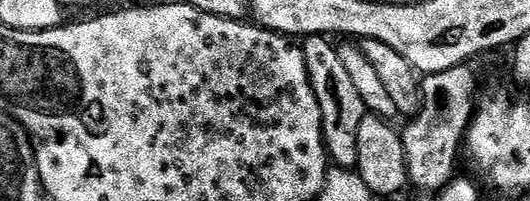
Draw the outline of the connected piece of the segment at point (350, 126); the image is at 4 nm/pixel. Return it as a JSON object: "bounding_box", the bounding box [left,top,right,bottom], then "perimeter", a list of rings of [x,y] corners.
{"bounding_box":[302,34,369,167],"perimeter":[[[314,34],[312,38],[302,39],[305,68],[309,72],[309,80],[313,92],[317,96],[317,104],[321,104],[321,120],[323,121],[323,143],[327,149],[327,157],[336,167],[357,167],[357,131],[361,128],[361,120],[369,111],[351,83],[347,70],[341,65],[339,46],[330,37]]]}

